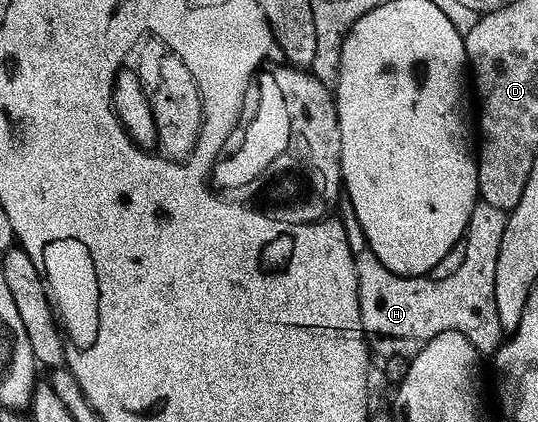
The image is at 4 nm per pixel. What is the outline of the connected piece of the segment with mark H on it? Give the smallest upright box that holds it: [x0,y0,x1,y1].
[355,200,508,356]

